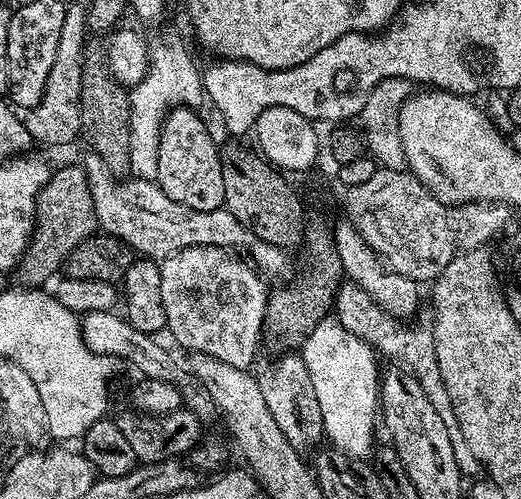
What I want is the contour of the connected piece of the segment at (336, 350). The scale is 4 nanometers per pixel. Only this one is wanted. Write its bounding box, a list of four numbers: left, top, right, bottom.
[300,316,380,457]

